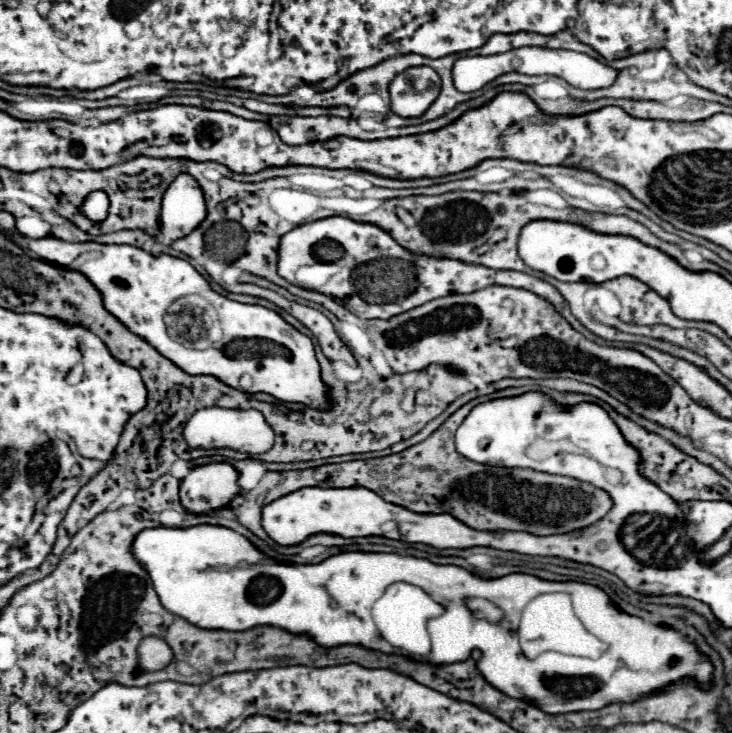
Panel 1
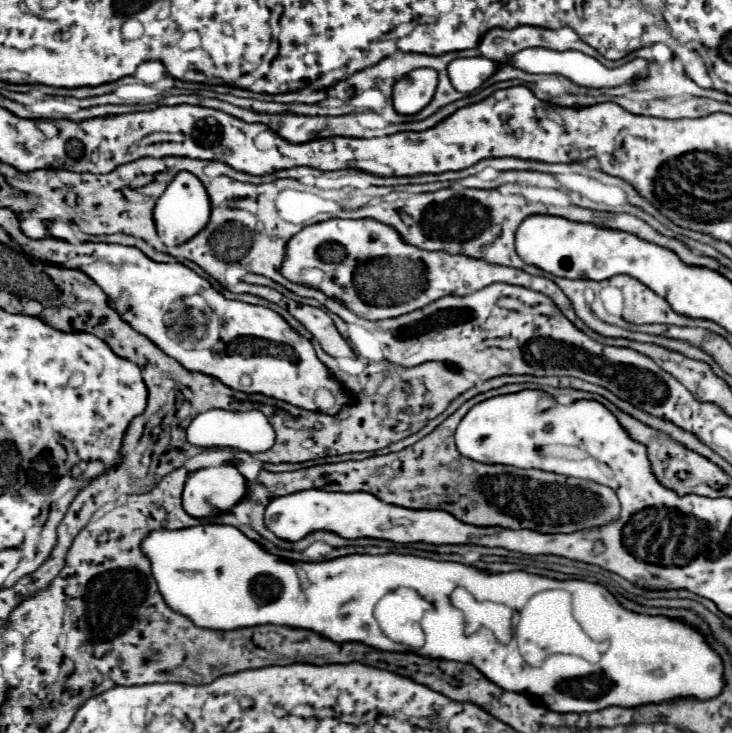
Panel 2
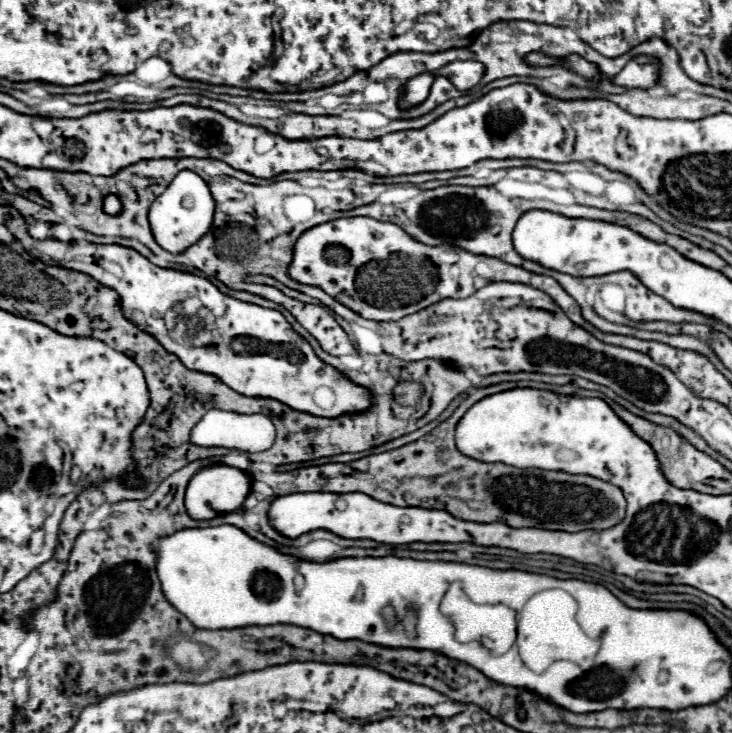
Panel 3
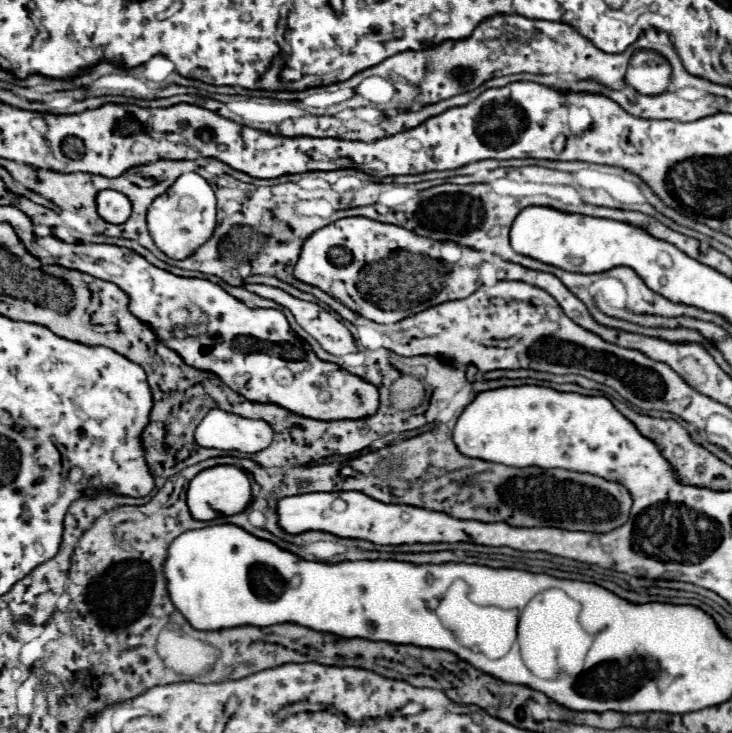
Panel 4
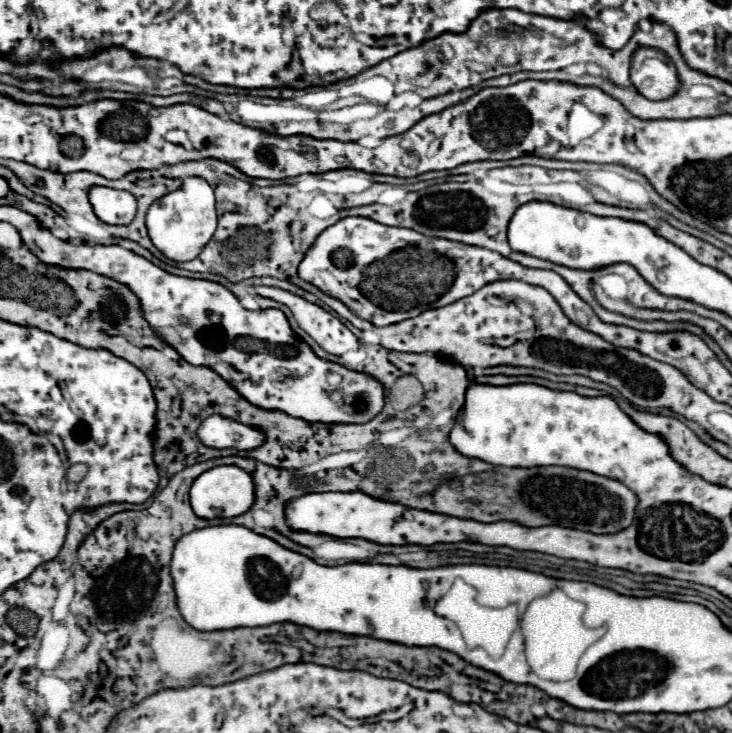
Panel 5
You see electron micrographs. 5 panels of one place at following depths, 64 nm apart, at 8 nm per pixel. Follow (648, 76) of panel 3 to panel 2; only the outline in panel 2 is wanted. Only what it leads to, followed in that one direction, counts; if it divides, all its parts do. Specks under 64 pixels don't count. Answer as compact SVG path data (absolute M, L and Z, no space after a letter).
M526 48L526 50L518 52L510 62L516 64L524 72L534 72L534 74L562 74L562 76L570 78L574 84L588 86L588 88L622 86L622 84L628 84L628 80L640 80L640 78L644 78L646 72L648 72L648 62L644 58L634 58L634 60L626 62L620 68L606 68L596 58L586 56L582 52L576 52L576 50L556 52L556 50L544 50L544 48Z

